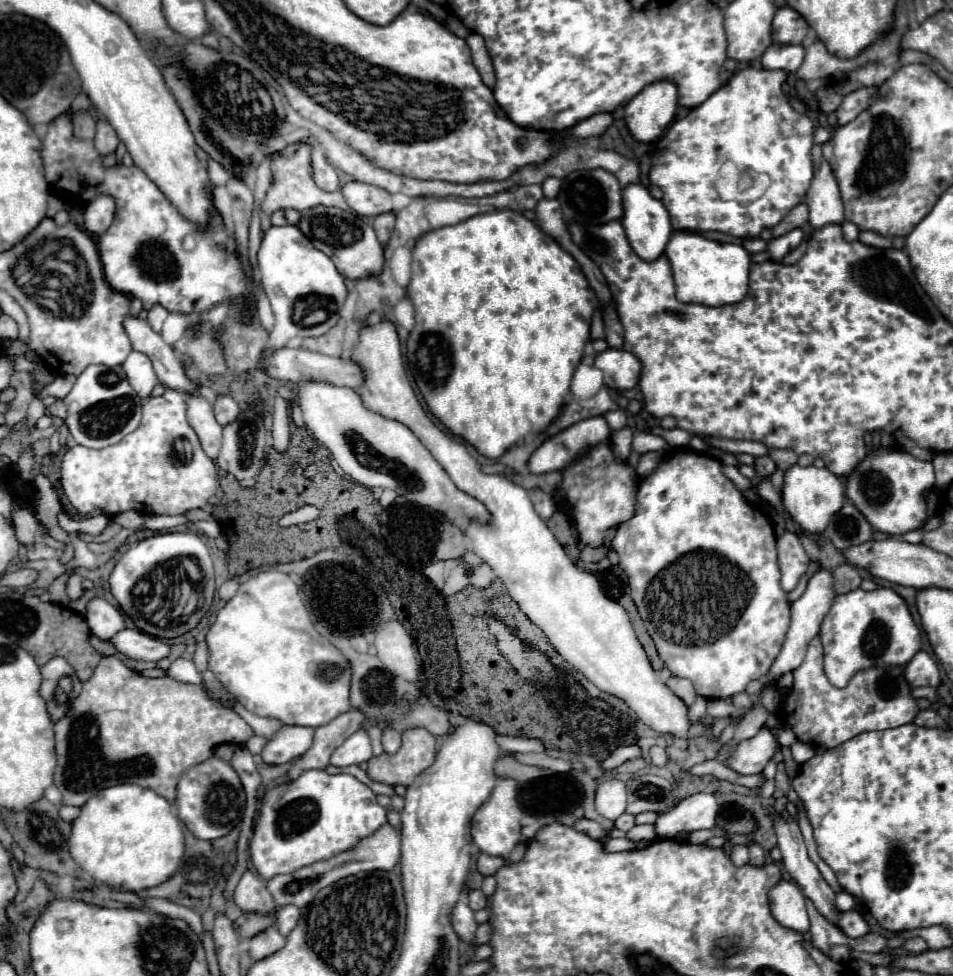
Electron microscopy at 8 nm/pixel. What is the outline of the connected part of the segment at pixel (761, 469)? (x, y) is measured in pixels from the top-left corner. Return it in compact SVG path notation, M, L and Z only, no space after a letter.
M758 456L754 460L754 470L758 476L770 476L774 472L774 468L776 468L776 464L770 456Z

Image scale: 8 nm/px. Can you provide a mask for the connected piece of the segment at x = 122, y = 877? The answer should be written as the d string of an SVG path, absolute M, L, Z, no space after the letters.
M118 784L104 788L98 796L90 798L82 806L80 816L72 824L70 854L76 864L96 882L108 884L124 892L138 892L144 888L154 888L174 876L184 856L184 832L178 816L174 814L172 804L166 798L138 784Z

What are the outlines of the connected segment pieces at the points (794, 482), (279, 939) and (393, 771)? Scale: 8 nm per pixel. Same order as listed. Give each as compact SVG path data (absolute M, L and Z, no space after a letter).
M794 464L784 472L784 486L782 486L782 504L790 518L800 524L802 530L820 534L828 526L834 512L842 508L846 502L844 496L844 484L838 476L834 476L828 468L816 468L816 466L800 466Z
M270 926L264 932L260 932L260 934L250 938L248 952L250 952L250 956L254 960L262 960L262 958L274 954L276 950L280 950L282 944L286 944L286 938L278 932L276 926Z
M410 728L402 732L402 746L396 754L382 752L368 760L366 774L374 782L388 786L410 786L414 778L424 772L436 756L436 738L426 728Z

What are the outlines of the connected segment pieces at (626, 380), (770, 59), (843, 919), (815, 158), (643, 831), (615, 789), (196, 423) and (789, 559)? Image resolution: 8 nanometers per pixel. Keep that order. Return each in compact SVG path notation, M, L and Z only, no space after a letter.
M608 348L594 358L594 366L602 370L604 384L612 390L628 390L638 384L640 378L640 360L626 352Z
M772 44L762 54L762 68L766 70L786 70L796 72L804 60L804 48L800 44L796 46L778 46Z
M848 910L848 912L842 912L840 914L840 922L838 922L838 928L850 936L850 938L860 938L864 934L870 932L866 920L862 918L862 914L858 910Z
M812 148L812 166L814 180L806 192L806 206L810 208L810 226L824 228L826 224L842 224L844 222L844 206L840 198L840 190L836 178L822 158L822 148Z
M646 824L646 826L634 826L626 832L626 838L632 840L632 842L640 842L640 840L656 840L656 834L654 834L654 826L652 824Z
M618 778L600 784L596 790L596 812L614 822L624 810L626 810L626 784Z
M186 396L186 418L190 420L190 426L200 438L200 444L204 452L210 458L216 458L222 444L222 426L214 420L212 406L206 398L198 396Z
M784 532L778 538L778 566L780 566L780 586L784 592L792 592L798 580L806 574L810 564L798 536L794 532Z

